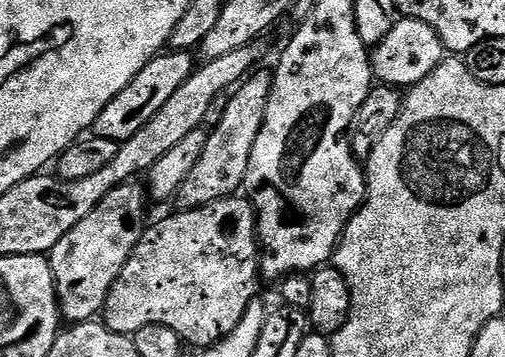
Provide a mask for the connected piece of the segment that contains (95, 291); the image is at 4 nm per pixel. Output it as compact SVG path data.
M139 183L119 185L57 247L49 254L53 279L55 280L55 297L59 301L62 320L67 323L82 323L96 320L103 312L109 291L121 275L131 253L143 239L143 231L148 228L147 205L149 197Z

